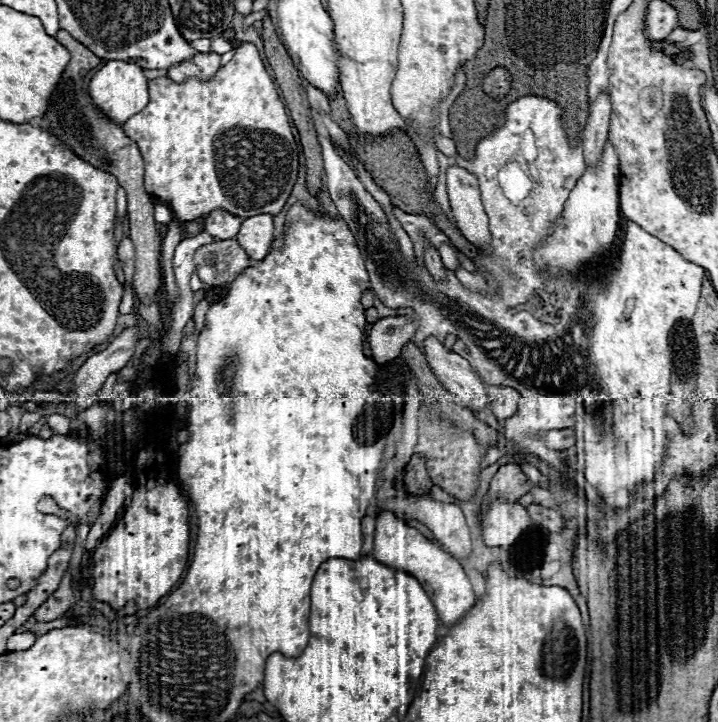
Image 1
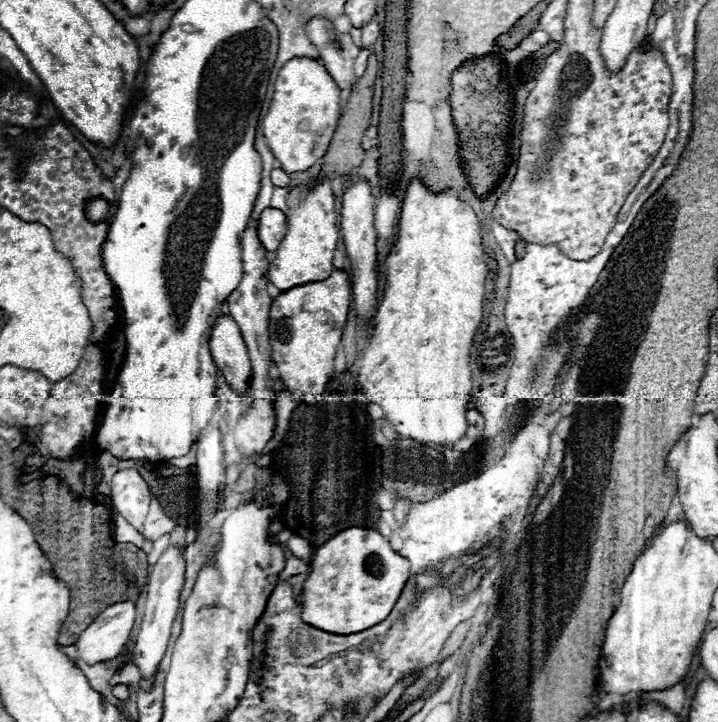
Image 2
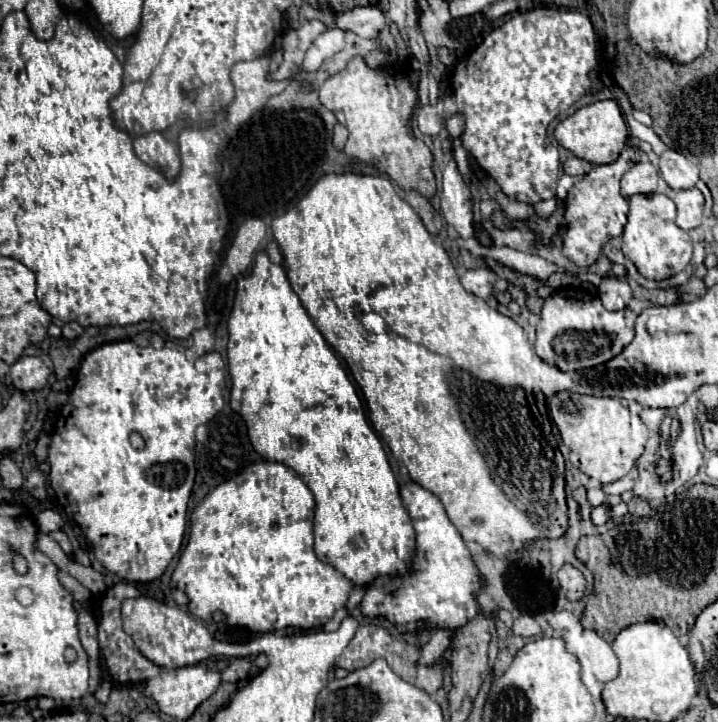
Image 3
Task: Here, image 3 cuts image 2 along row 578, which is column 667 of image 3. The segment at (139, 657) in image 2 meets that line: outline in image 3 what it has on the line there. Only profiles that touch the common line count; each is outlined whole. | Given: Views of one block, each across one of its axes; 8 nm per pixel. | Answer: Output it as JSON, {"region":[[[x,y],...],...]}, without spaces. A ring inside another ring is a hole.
{"region":[[[666,150],[660,154],[660,172],[664,182],[674,190],[684,190],[696,186],[698,178],[698,166],[686,160],[676,150]]]}

